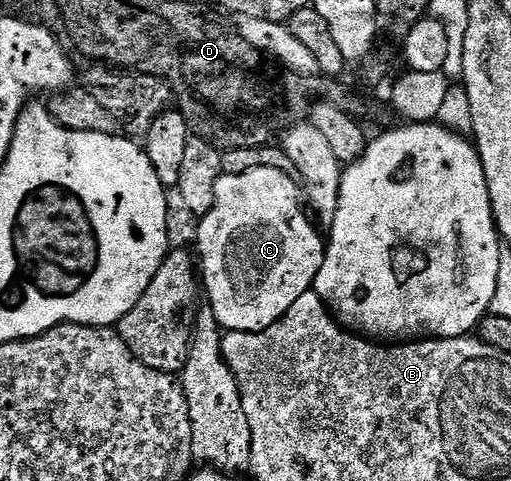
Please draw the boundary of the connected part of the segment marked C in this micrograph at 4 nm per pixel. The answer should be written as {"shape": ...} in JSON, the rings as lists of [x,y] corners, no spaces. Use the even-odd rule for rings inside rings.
{"shape":[[[255,168],[246,174],[221,175],[214,190],[214,206],[205,216],[199,217],[195,248],[206,304],[212,309],[221,329],[265,332],[284,317],[286,310],[290,310],[302,294],[313,291],[316,275],[324,261],[326,244],[316,233],[317,225],[312,225],[307,215],[297,181],[282,170]]]}

